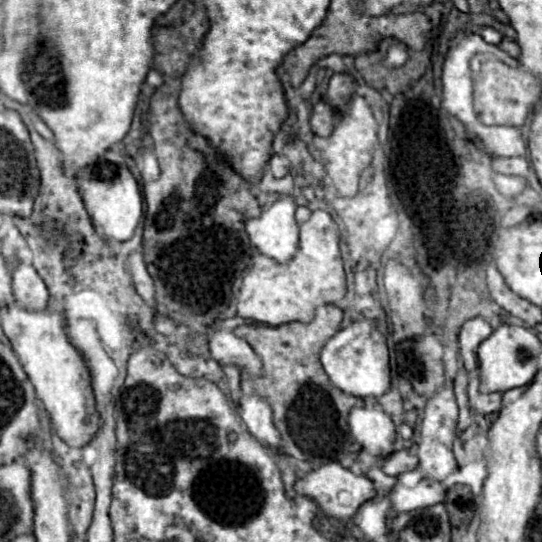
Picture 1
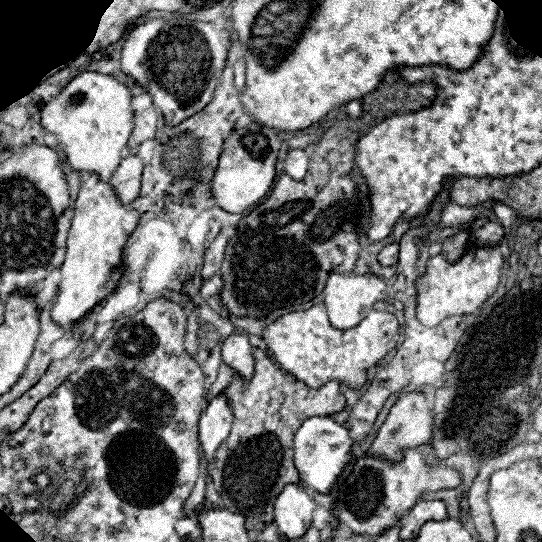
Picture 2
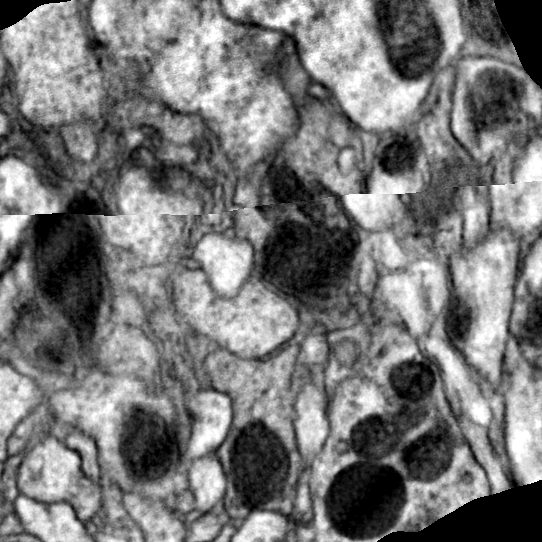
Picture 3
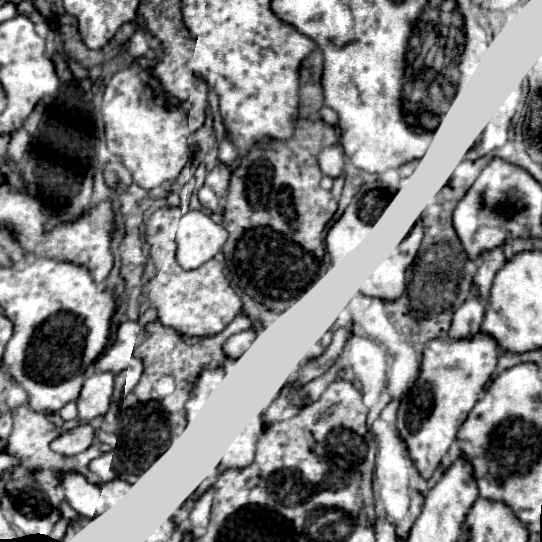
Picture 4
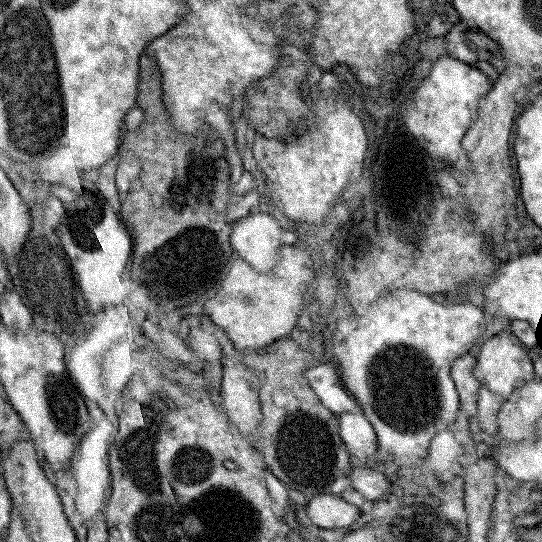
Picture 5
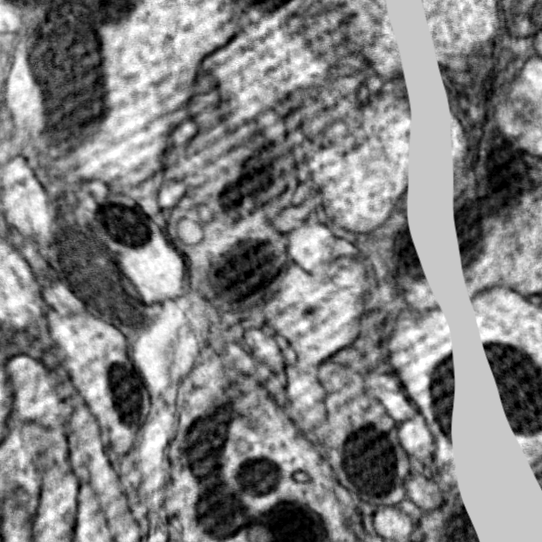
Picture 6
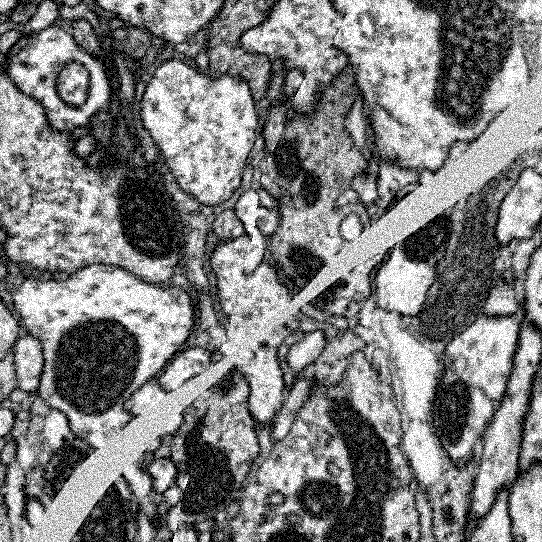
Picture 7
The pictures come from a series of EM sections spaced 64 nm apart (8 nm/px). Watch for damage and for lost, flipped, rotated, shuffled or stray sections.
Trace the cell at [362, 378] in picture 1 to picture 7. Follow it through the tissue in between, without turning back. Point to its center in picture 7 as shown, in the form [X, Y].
[190, 364]

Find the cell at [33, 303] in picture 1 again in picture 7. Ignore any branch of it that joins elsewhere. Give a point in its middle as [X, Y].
[501, 302]

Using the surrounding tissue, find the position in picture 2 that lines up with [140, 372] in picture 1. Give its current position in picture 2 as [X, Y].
[154, 319]

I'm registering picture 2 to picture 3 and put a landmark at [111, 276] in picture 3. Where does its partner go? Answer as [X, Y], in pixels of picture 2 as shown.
[455, 345]

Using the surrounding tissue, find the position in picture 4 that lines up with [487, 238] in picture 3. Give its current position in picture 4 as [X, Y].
[470, 345]

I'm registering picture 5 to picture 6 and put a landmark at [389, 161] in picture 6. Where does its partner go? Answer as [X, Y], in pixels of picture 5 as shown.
[330, 152]

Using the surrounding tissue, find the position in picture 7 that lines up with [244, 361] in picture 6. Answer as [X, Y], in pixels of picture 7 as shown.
[324, 374]

